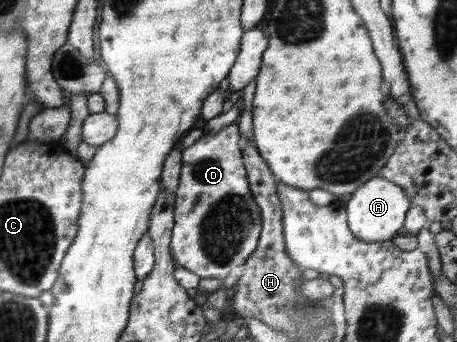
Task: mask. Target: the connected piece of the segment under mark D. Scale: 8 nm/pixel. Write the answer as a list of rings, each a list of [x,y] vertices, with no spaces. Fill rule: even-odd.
[[[235,122],[217,133],[206,133],[199,141],[182,149],[172,250],[177,265],[201,278],[224,279],[233,267],[245,264],[259,245],[263,221],[244,169],[241,140],[243,135]]]

